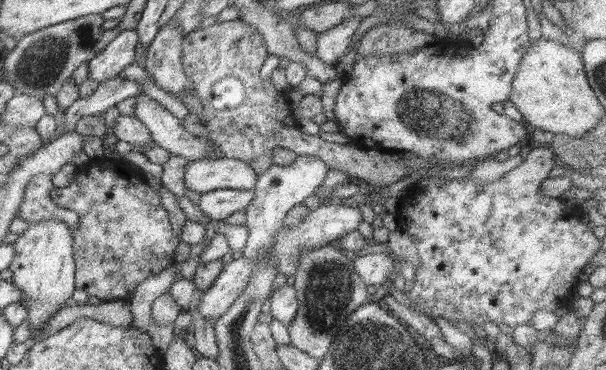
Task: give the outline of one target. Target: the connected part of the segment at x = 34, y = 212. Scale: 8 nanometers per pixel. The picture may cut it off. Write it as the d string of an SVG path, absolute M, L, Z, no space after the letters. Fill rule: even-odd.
M39 173L31 178L24 188L24 199L19 205L16 216L23 217L27 222L56 218L65 222L67 226L75 226L77 220L73 220L73 214L56 205L50 197L50 192L53 190L51 182L53 175Z

